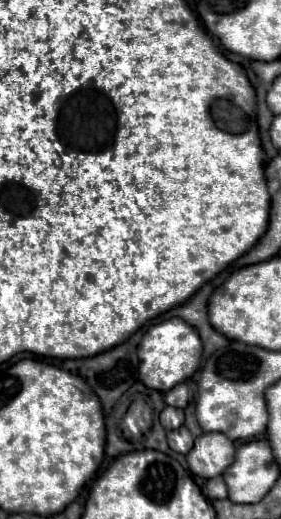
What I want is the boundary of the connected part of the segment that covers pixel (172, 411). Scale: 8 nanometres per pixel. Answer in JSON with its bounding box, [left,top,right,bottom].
[159,407,185,429]

